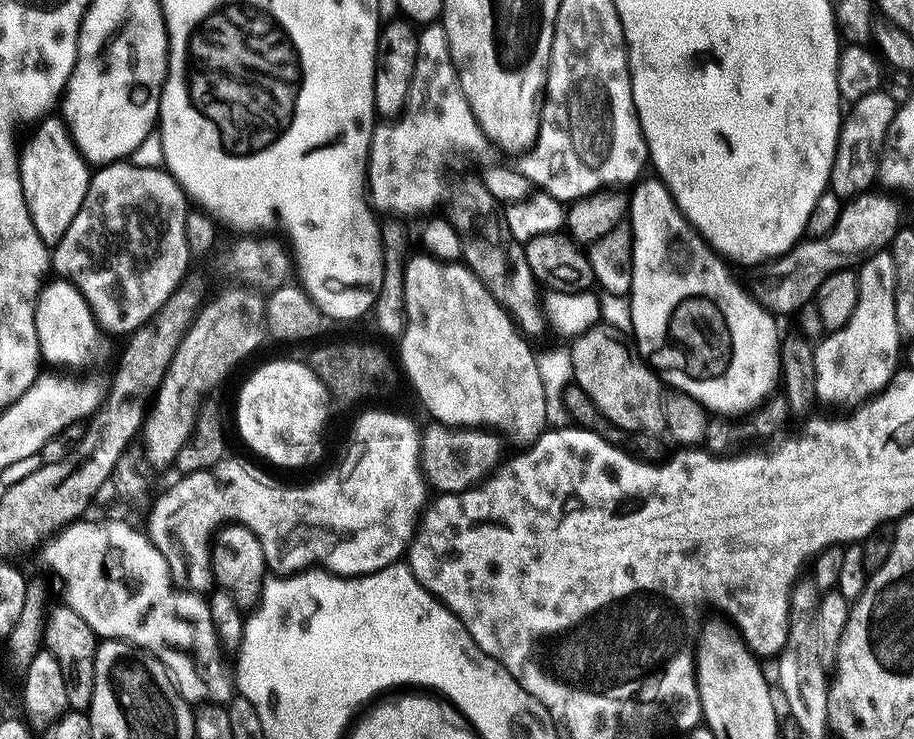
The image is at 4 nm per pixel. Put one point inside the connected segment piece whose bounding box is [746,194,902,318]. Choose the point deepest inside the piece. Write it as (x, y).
(867, 224)

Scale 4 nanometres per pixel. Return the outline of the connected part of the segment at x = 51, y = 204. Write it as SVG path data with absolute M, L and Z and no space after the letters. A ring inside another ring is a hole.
M45 118L35 125L32 141L23 145L20 153L22 194L26 198L34 230L38 230L42 242L49 246L55 246L62 234L66 234L70 222L74 222L74 214L78 214L78 206L82 206L82 198L86 198L90 179L90 165L76 148L68 125L63 119L52 119Z

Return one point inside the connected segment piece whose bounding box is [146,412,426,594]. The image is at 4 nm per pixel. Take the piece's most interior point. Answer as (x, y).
(358, 520)

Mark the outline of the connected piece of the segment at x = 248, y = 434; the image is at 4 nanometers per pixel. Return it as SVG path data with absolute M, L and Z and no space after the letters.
M272 360L240 388L236 428L244 444L280 468L300 468L312 456L328 420L328 387L300 360Z

